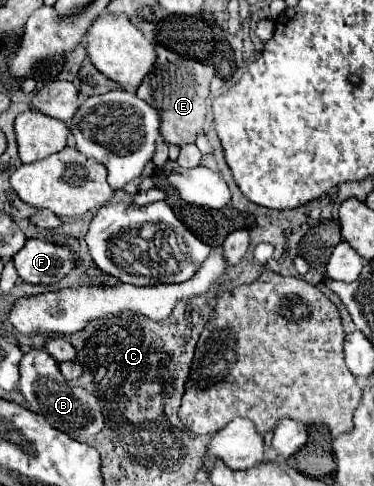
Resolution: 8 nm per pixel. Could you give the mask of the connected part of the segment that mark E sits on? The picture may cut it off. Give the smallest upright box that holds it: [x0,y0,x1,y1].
[137,46,215,146]

